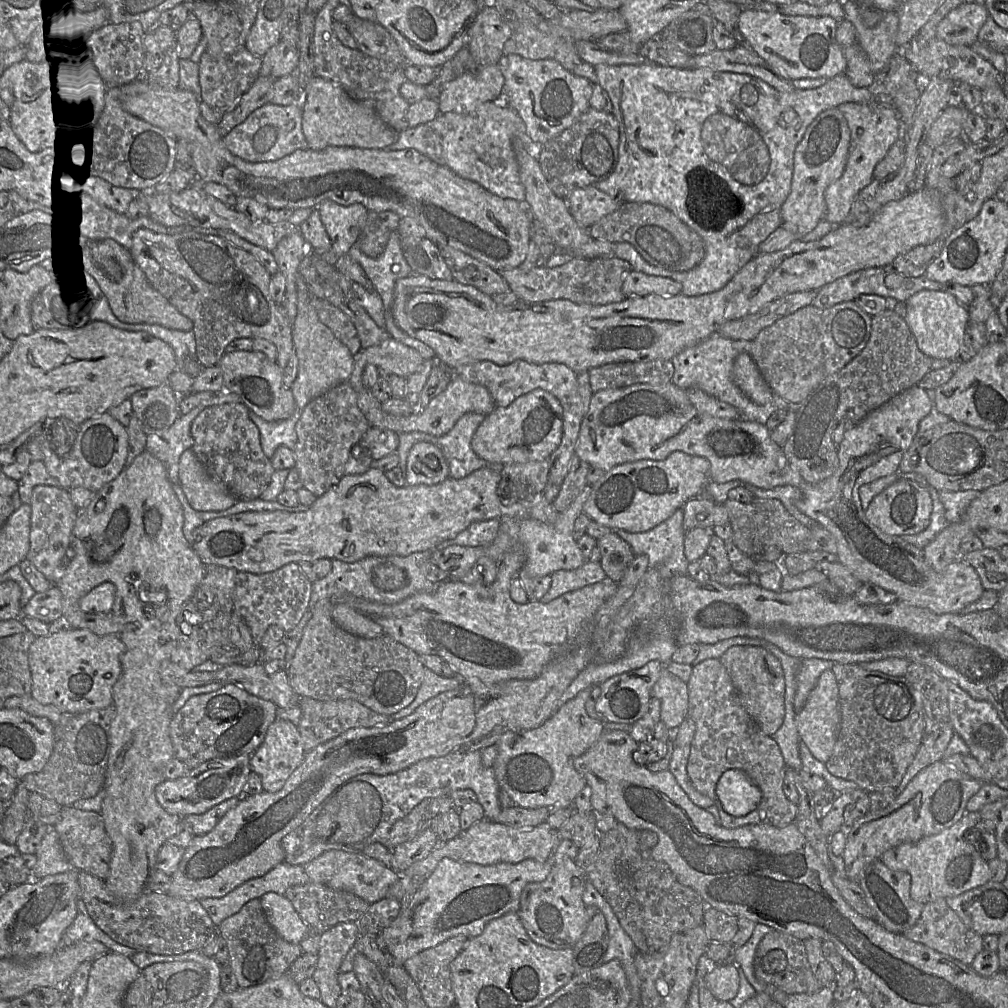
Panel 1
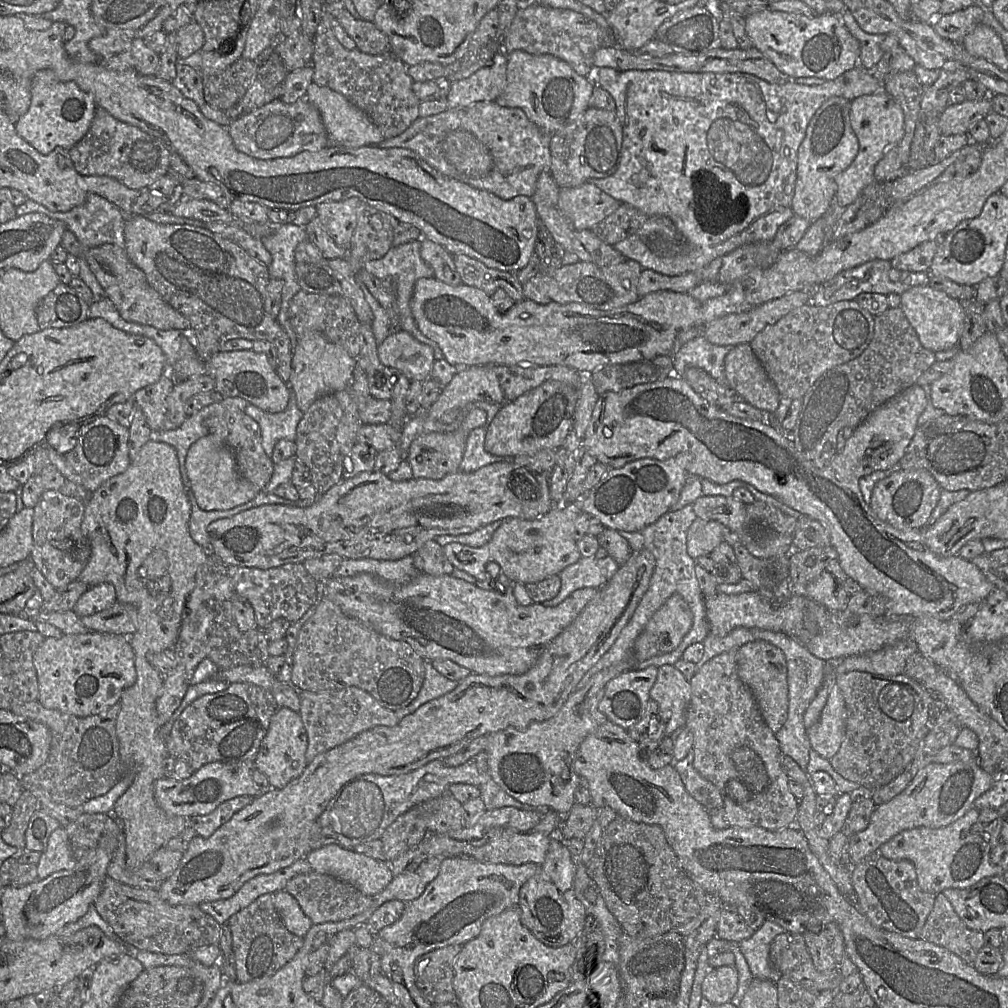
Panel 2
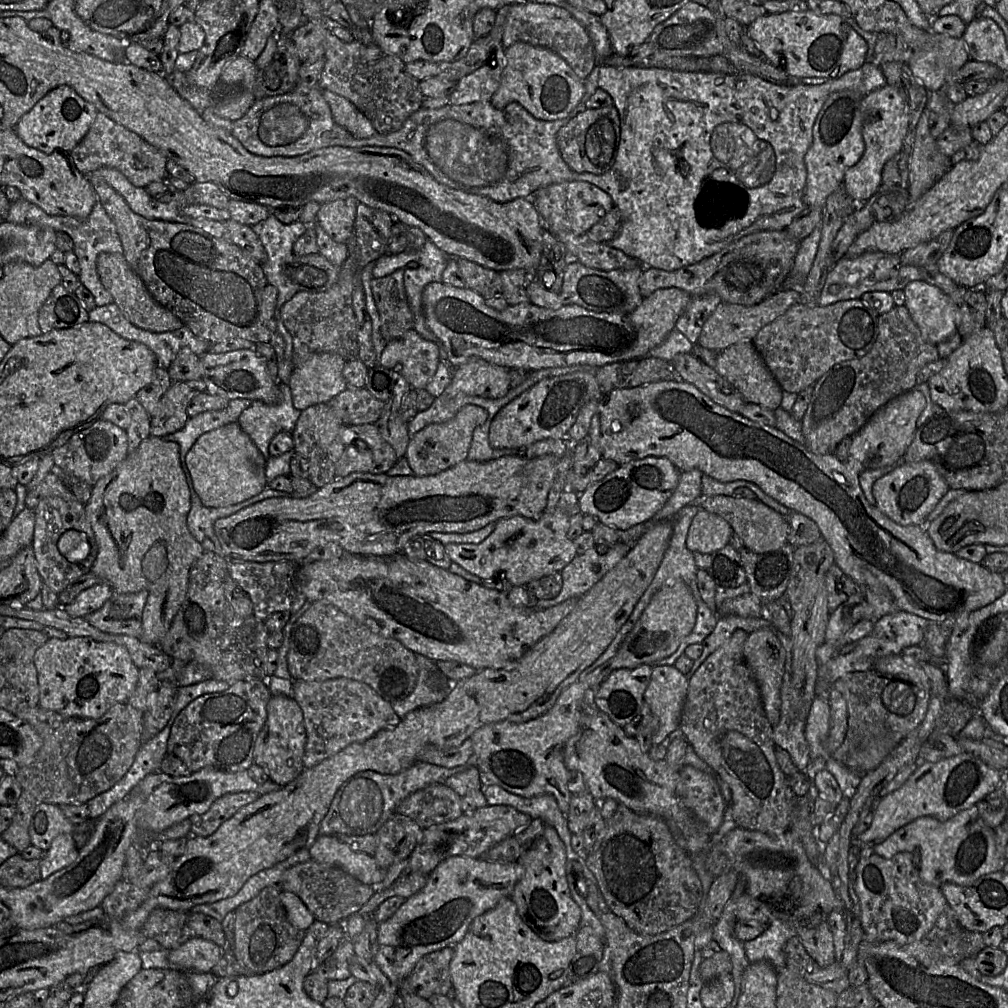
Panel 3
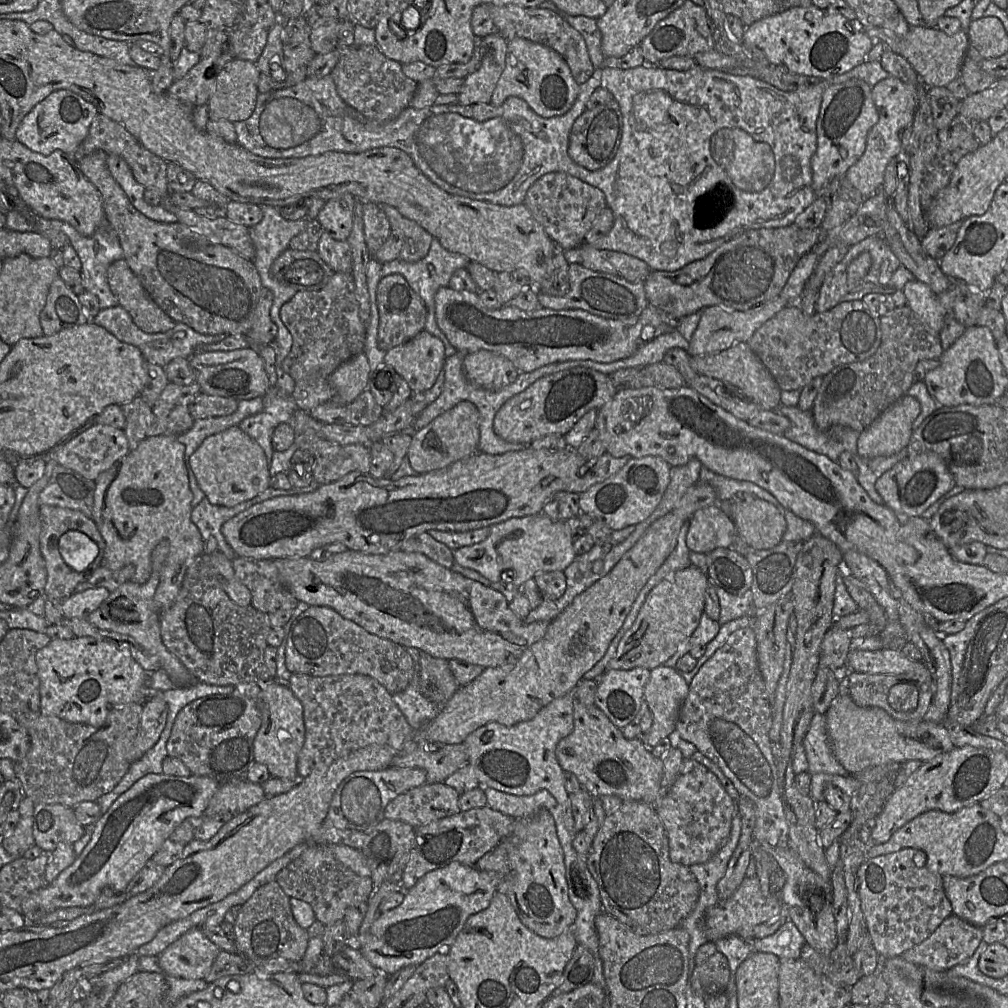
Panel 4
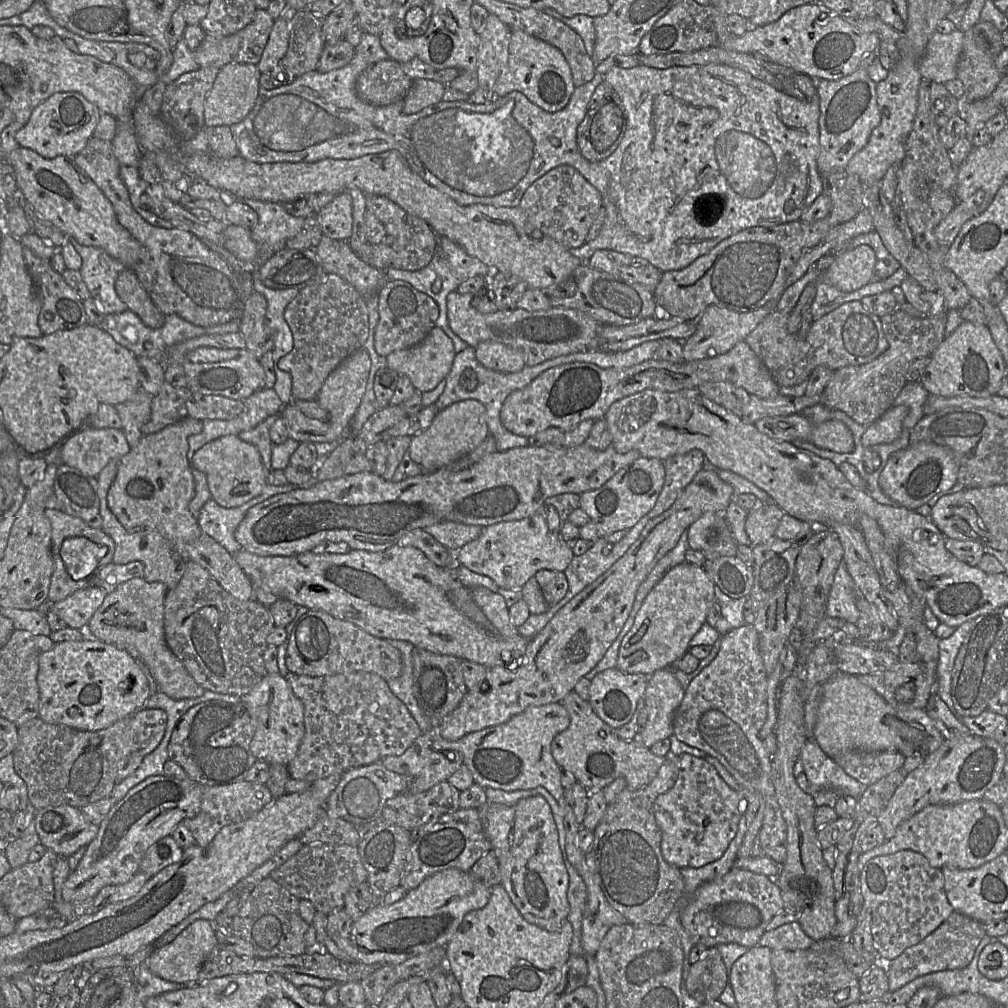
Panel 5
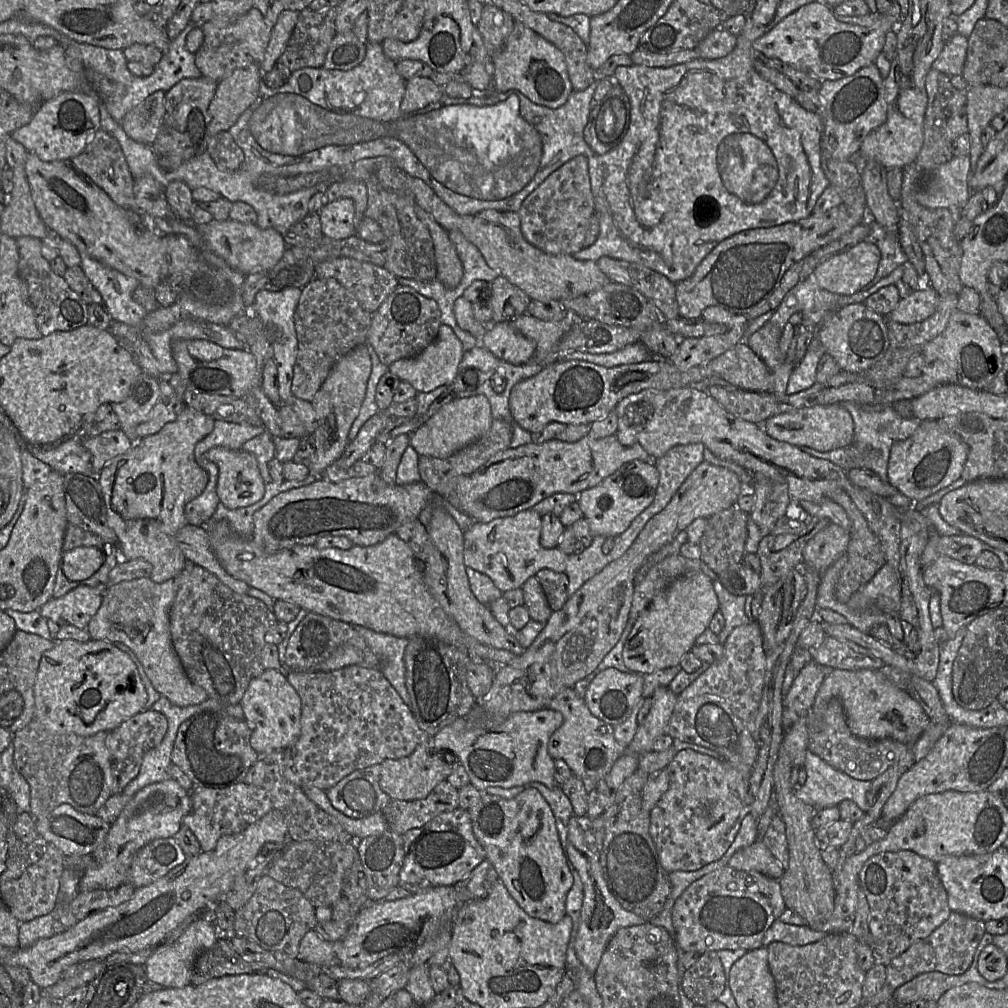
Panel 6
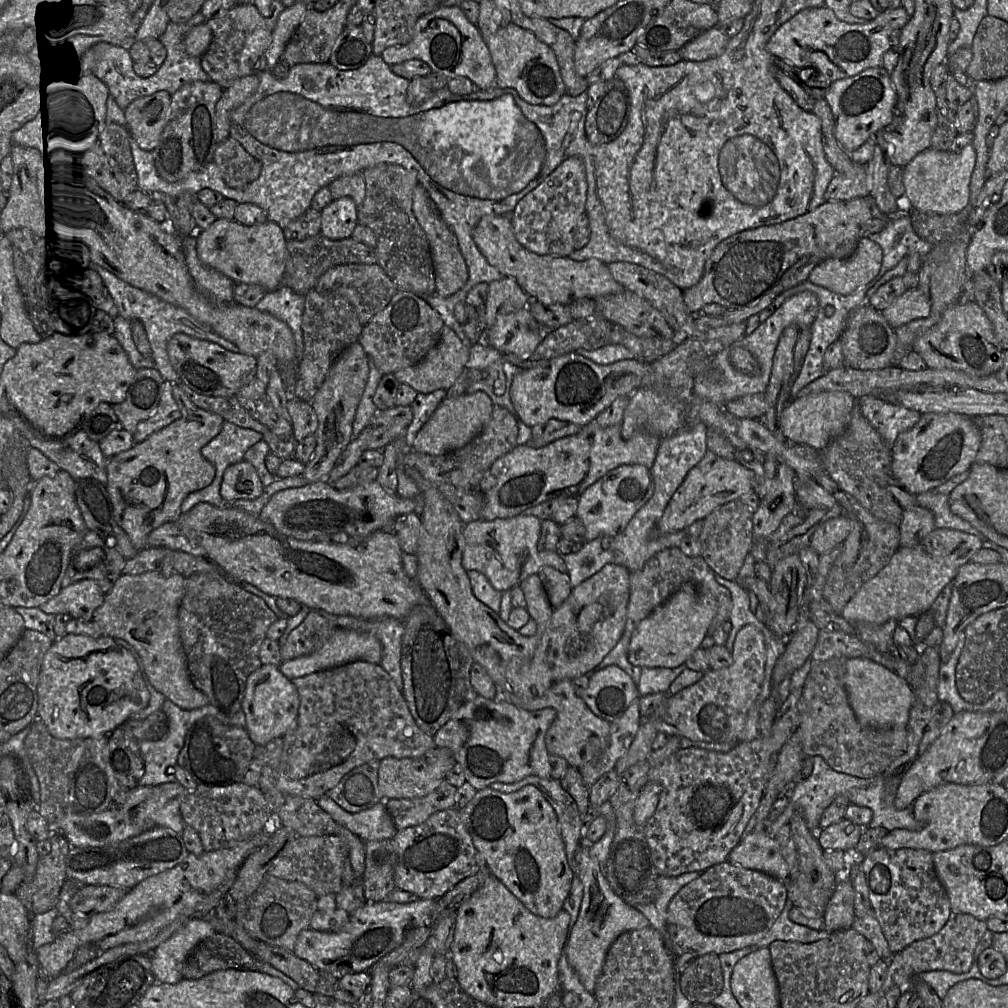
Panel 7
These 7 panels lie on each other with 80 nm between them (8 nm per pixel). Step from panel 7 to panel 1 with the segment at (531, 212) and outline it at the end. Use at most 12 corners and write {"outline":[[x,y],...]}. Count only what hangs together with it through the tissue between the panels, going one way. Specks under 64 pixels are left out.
{"outline":[[595,185],[564,199],[587,229],[622,204]]}

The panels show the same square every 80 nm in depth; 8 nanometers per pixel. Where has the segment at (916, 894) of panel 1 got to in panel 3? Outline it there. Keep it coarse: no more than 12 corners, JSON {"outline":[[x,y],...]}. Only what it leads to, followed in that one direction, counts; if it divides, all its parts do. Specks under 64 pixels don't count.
{"outline":[[976,804],[919,817],[872,849],[920,854],[921,880],[971,885],[1002,871]]}

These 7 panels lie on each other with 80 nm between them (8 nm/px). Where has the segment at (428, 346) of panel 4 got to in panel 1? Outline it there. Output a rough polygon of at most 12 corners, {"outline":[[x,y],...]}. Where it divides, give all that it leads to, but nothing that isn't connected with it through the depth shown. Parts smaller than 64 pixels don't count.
{"outline":[[389,337],[361,349],[368,364],[403,378],[424,362],[421,354]]}

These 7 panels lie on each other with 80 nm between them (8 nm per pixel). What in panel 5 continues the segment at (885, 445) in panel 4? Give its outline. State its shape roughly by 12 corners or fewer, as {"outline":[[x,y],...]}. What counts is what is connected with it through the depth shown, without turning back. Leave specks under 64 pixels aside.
{"outline":[[891,406],[868,426],[867,447],[894,441],[903,430],[907,406]]}

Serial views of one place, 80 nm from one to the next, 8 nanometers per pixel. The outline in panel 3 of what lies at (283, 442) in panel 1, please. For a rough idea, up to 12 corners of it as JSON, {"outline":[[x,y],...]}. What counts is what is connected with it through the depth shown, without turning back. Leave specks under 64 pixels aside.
{"outline":[[287,384],[280,402],[252,401],[238,424],[266,462],[279,432],[295,428],[301,414]]}

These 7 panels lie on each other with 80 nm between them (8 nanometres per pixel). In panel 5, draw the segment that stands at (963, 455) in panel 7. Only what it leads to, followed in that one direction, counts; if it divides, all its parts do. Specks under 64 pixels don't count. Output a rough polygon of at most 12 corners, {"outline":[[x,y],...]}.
{"outline":[[950,449],[892,453],[878,483],[914,511],[957,483]]}

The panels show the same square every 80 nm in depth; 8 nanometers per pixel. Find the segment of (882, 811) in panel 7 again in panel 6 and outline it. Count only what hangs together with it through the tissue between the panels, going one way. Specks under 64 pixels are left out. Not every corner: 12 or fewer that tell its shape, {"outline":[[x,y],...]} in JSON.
{"outline":[[809,750],[796,792],[816,810],[852,800],[864,812],[871,781]]}

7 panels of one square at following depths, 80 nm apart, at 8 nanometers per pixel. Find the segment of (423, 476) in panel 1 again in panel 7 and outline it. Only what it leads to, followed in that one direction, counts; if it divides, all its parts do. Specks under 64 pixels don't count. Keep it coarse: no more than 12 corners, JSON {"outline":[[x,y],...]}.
{"outline":[[482,391],[443,399],[413,450],[438,456],[464,447],[490,421]]}

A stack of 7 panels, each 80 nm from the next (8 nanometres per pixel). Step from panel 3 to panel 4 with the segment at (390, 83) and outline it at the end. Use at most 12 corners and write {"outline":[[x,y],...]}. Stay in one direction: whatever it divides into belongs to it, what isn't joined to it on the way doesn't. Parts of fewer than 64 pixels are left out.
{"outline":[[338,43],[331,71],[347,105],[394,120],[418,82],[377,45]]}

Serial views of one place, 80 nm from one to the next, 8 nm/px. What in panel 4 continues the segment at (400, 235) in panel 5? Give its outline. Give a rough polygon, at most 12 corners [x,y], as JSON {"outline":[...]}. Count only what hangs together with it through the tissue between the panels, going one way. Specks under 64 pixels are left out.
{"outline":[[383,204],[392,230],[400,231],[400,259],[417,262],[434,237],[396,208]]}

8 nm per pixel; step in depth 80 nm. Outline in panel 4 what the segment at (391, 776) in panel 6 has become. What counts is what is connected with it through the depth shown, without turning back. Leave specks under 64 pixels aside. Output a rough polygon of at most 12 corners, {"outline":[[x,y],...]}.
{"outline":[[417,742],[391,760],[420,768],[426,784],[444,782],[469,764],[464,743]]}

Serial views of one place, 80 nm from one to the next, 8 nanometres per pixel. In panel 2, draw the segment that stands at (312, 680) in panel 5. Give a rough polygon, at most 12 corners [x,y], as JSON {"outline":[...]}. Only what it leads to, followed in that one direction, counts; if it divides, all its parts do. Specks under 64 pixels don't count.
{"outline":[[299,691],[307,764],[399,719],[366,691]]}

